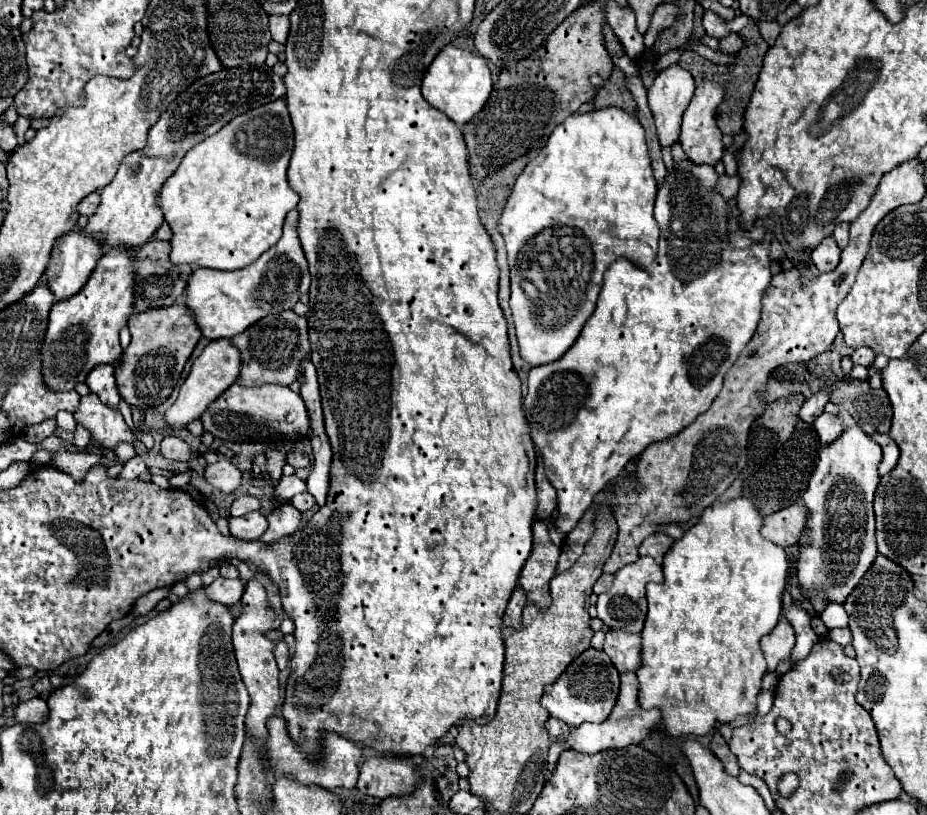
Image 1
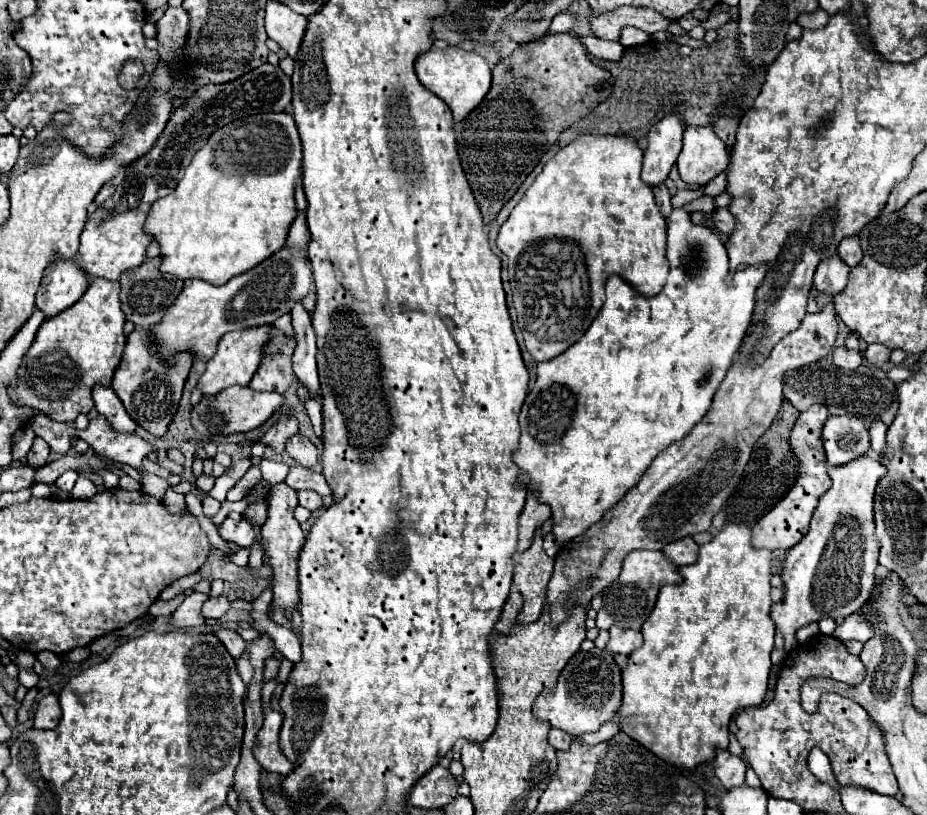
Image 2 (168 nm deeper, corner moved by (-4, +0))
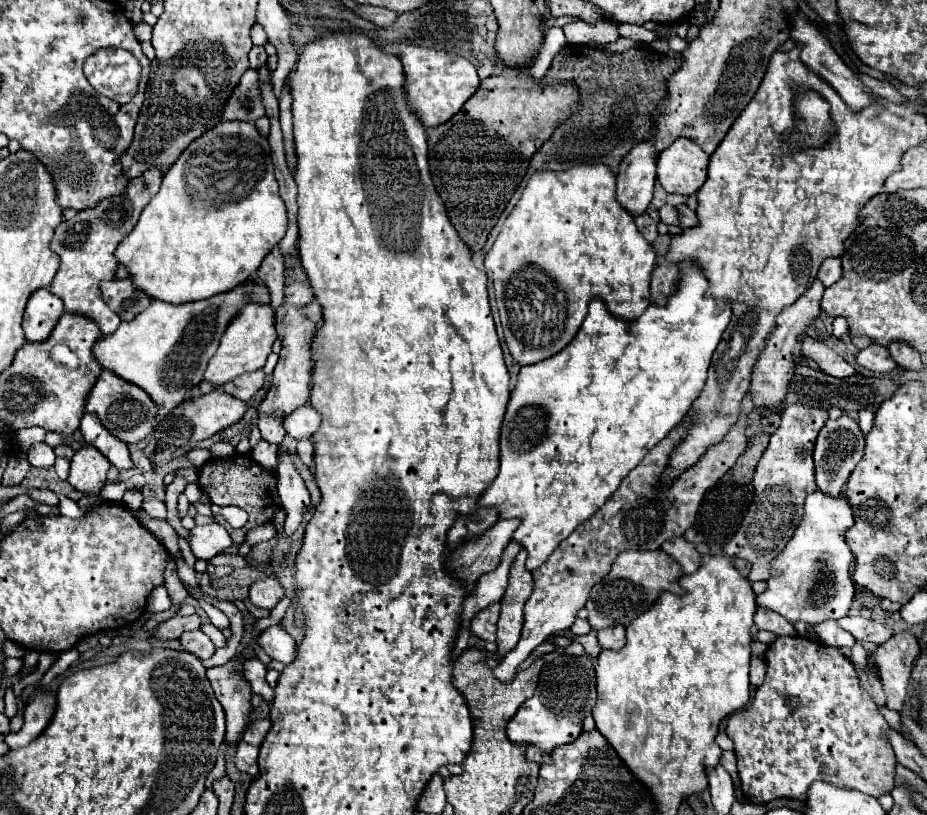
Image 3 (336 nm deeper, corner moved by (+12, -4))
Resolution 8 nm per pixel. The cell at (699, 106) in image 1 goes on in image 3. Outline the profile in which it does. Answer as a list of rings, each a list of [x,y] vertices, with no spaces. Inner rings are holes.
[[[680,137],[658,155],[656,179],[666,193],[694,195],[706,181],[708,155],[696,143]]]

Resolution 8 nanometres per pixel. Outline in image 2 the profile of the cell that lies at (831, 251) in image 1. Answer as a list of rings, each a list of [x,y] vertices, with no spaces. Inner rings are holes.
[[[838,255],[826,257],[814,273],[814,285],[824,293],[838,295],[846,287],[848,273],[850,273],[850,267]]]

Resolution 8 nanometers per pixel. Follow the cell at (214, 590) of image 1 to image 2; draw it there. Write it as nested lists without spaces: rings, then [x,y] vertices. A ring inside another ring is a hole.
[[[224,593],[222,595],[210,595],[202,607],[202,615],[206,619],[218,619],[230,609],[230,605],[232,605],[232,601],[228,599],[228,595],[224,595]]]

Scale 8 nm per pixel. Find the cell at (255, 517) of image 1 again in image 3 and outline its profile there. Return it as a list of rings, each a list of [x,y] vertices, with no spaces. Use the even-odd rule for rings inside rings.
[[[210,523],[210,525],[204,525],[204,527],[194,527],[190,531],[188,543],[190,543],[192,555],[196,559],[204,559],[204,561],[210,561],[214,555],[232,547],[232,539],[230,539],[228,531],[218,523]]]

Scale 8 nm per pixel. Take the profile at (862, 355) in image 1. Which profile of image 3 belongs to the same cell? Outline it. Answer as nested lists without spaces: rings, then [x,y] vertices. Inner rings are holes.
[[[870,345],[866,349],[862,349],[858,355],[856,355],[856,361],[860,367],[864,369],[870,369],[874,373],[888,373],[896,367],[894,359],[890,357],[888,349],[886,347],[880,347],[880,345]]]

